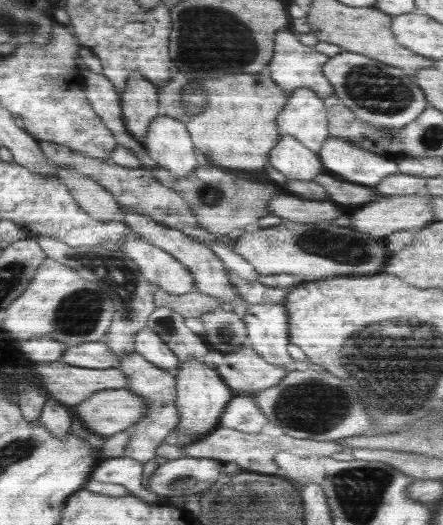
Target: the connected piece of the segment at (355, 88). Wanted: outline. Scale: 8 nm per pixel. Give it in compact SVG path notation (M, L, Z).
M345 51L322 67L322 72L333 86L339 103L348 107L359 120L367 121L375 129L398 129L415 120L426 101L423 91L413 83L413 77L405 75L398 67L369 58L368 56Z

